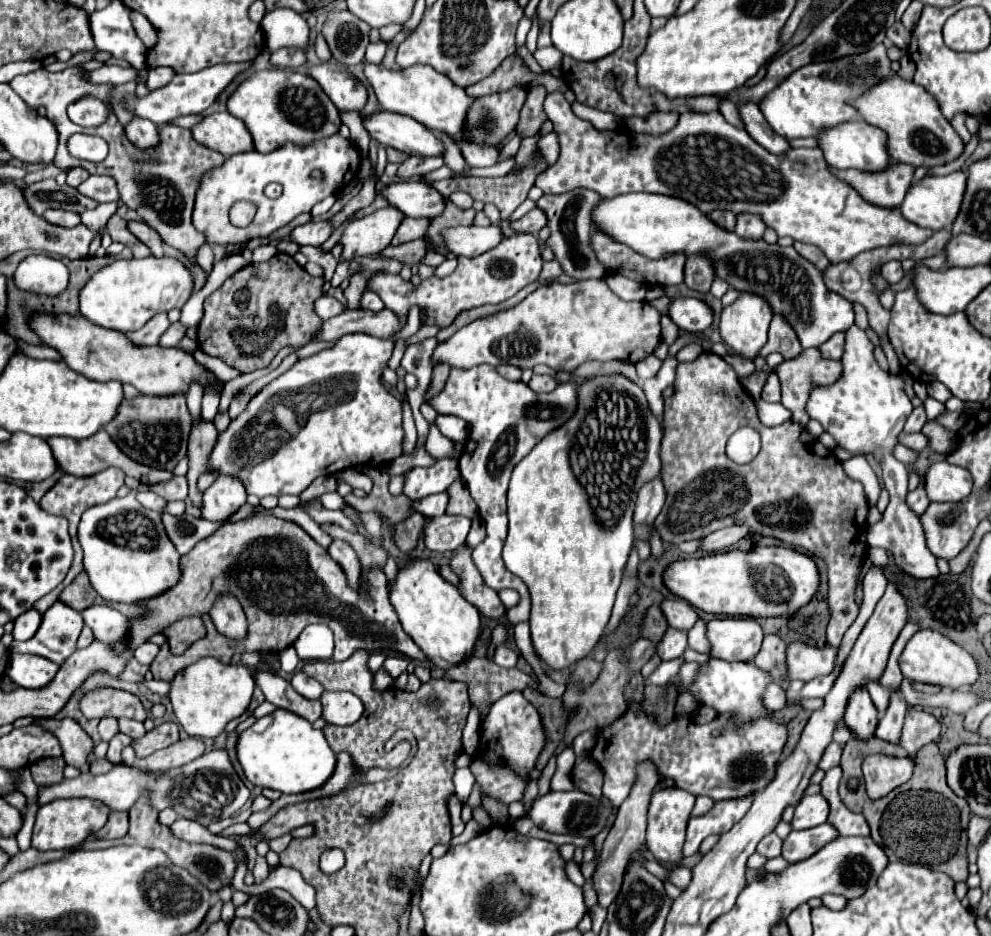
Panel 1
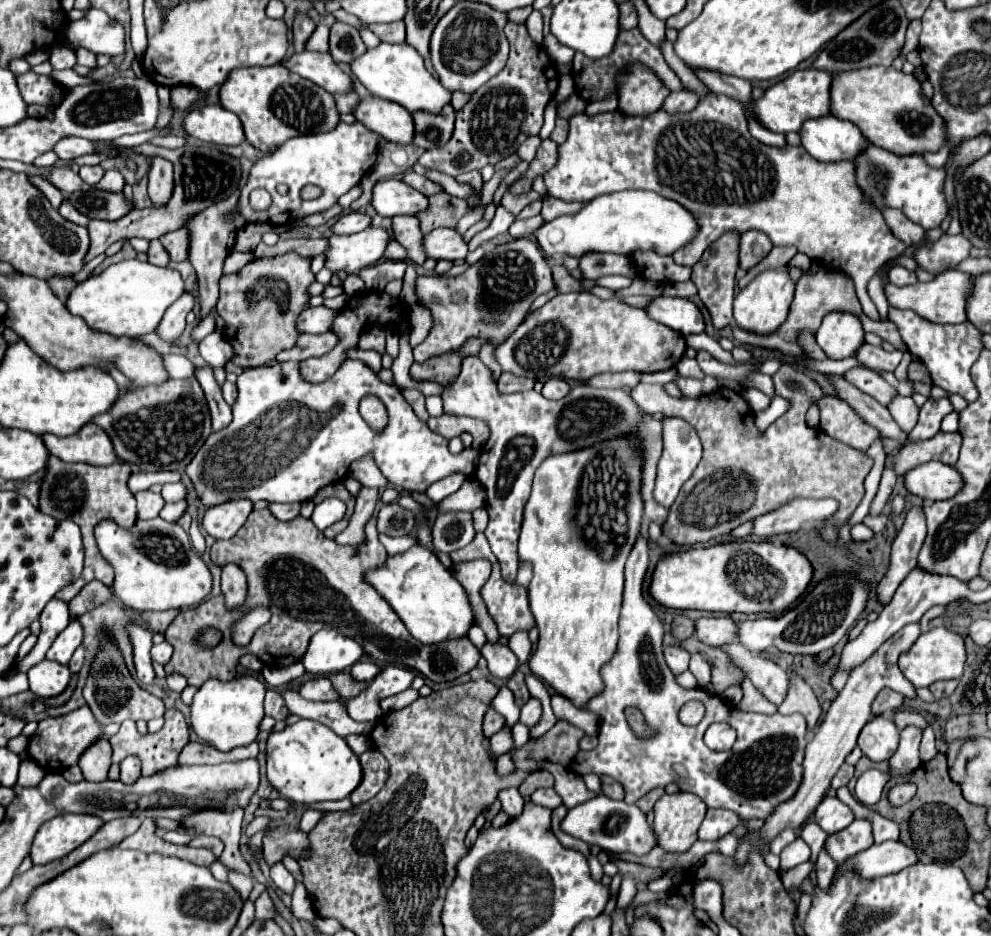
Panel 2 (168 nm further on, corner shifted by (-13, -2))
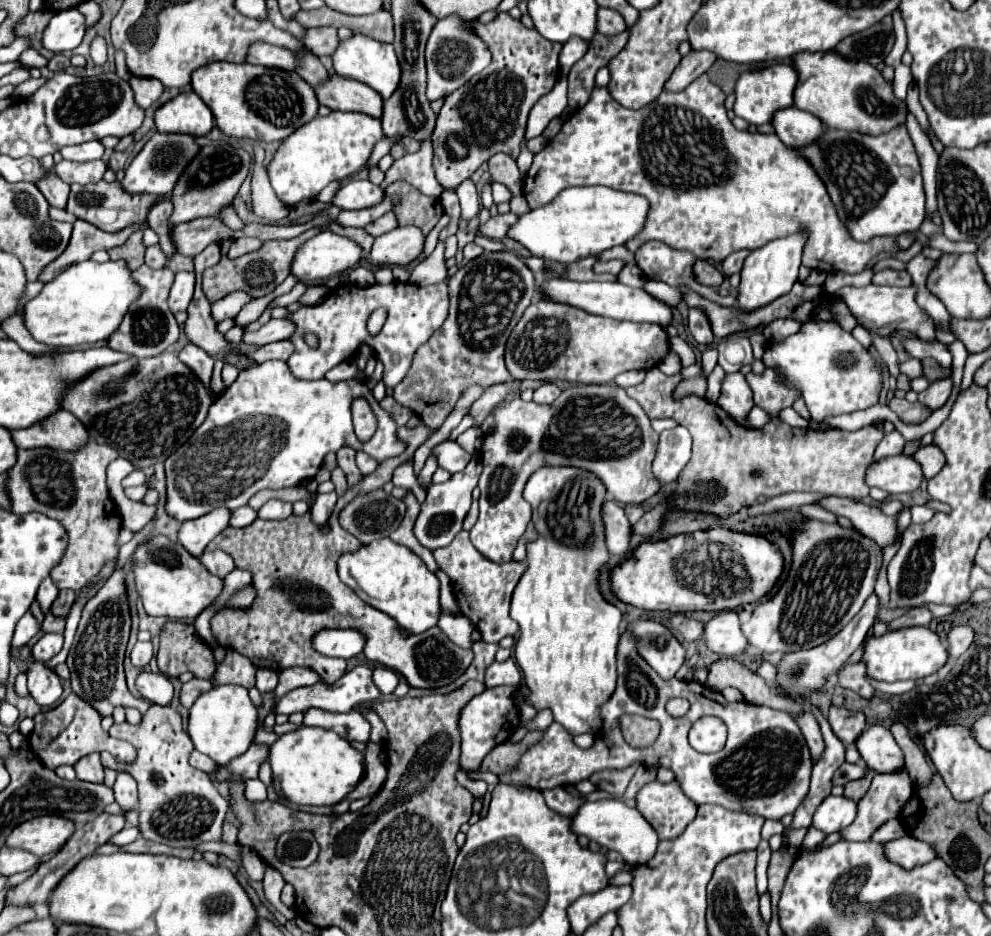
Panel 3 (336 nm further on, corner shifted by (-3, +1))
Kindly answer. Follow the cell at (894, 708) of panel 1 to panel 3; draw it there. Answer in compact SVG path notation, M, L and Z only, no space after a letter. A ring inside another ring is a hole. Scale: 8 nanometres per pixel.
M906 770L894 776L876 774L868 792L858 802L858 816L854 824L842 830L844 838L850 842L870 840L884 822L900 816L912 792L912 780Z

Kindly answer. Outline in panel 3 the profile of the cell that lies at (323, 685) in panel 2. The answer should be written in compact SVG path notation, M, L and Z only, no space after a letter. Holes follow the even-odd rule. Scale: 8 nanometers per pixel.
M356 666L354 670L346 672L340 680L334 684L312 684L304 688L296 688L282 698L274 698L274 712L276 714L294 714L294 712L306 712L310 708L320 708L326 712L348 712L352 708L358 708L366 702L374 702L380 698L380 690L372 682L372 670L368 666Z

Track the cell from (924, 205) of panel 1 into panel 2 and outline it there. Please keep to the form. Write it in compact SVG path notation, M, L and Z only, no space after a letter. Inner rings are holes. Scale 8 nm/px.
M880 147L866 149L856 163L856 181L860 189L872 199L872 203L882 207L896 207L902 209L908 219L922 225L924 229L938 227L948 217L948 201L944 195L944 181L946 171L944 169L932 169L924 163L922 155L910 155L910 157L898 157L890 151L884 151Z

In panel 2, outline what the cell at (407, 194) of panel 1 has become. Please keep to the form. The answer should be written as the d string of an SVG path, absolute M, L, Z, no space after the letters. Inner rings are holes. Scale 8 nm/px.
M386 179L376 183L372 205L384 217L416 215L428 209L428 197L402 179Z

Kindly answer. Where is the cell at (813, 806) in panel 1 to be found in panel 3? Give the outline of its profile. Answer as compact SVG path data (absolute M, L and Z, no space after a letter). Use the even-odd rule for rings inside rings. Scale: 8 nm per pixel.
M828 796L816 810L812 826L832 834L848 828L856 818L856 802L846 796Z

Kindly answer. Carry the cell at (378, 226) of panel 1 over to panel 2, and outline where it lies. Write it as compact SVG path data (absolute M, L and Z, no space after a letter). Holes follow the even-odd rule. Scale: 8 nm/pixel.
M366 227L354 235L330 235L330 251L326 253L326 267L330 271L356 273L362 267L374 265L386 251L392 235L384 227Z

